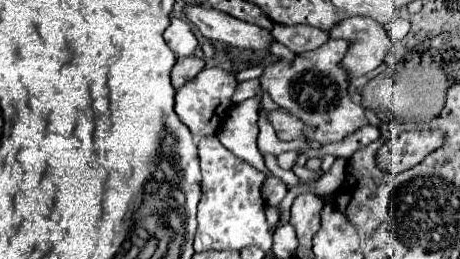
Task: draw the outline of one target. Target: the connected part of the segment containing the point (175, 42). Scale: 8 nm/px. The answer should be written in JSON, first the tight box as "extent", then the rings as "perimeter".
{"extent":[164,19,198,57],"perimeter":[[[172,19],[170,27],[164,31],[164,39],[168,43],[168,47],[178,55],[178,57],[186,57],[192,55],[194,49],[198,47],[198,41],[190,29],[190,25],[182,19]]]}

